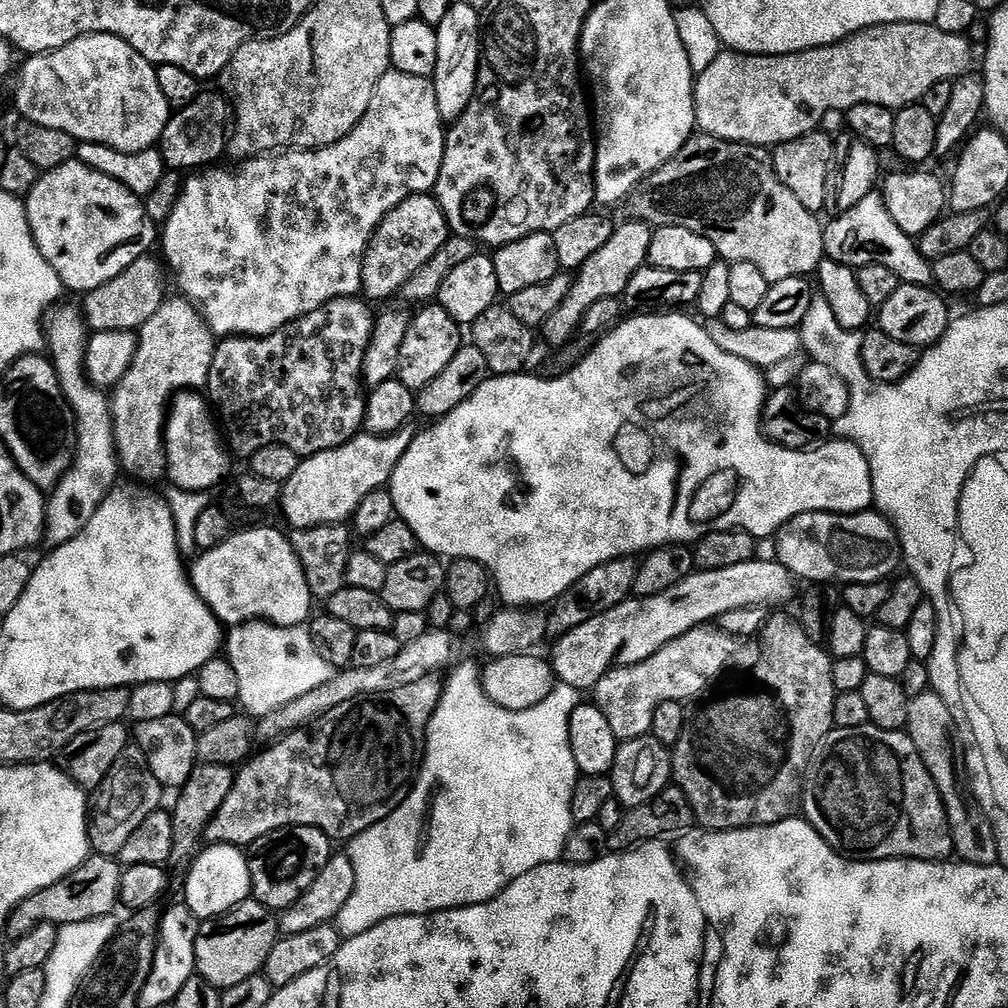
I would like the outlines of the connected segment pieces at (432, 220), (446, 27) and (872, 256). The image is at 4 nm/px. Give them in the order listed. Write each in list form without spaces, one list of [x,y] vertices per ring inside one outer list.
[[[409,194],[398,207],[380,224],[376,232],[380,235],[380,244],[384,244],[384,294],[394,294],[403,284],[407,285],[412,276],[442,250],[442,246],[450,239],[448,223],[440,204],[432,194]]]
[[[467,2],[453,3],[443,13],[440,24],[435,25],[438,34],[438,66],[434,83],[438,110],[445,118],[455,118],[465,112],[476,96],[476,85],[480,83],[480,57],[482,55],[482,16]]]
[[[879,191],[861,195],[853,208],[848,208],[837,220],[827,221],[824,229],[824,250],[827,259],[836,260],[840,264],[850,264],[853,268],[861,268],[867,264],[890,266],[894,274],[898,274],[901,282],[929,287],[932,280],[932,265],[921,254],[917,241],[907,236],[890,218],[890,210],[886,210],[886,202]]]

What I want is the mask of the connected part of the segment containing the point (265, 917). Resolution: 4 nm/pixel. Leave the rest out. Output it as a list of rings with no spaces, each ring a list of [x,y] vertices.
[[[255,898],[244,900],[226,914],[201,923],[194,946],[196,972],[215,988],[238,986],[236,980],[246,982],[244,976],[250,978],[248,972],[253,976],[263,973],[266,958],[270,958],[270,950],[274,950],[281,935],[280,922],[273,909]]]

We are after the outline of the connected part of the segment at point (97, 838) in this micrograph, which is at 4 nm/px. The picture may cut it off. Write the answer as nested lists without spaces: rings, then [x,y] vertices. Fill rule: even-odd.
[[[129,746],[114,762],[110,774],[95,789],[94,799],[90,804],[90,823],[88,839],[91,847],[101,856],[119,857],[122,846],[130,839],[130,834],[150,818],[150,814],[161,811],[160,804],[166,796],[166,789],[154,778],[148,757],[139,746]]]

